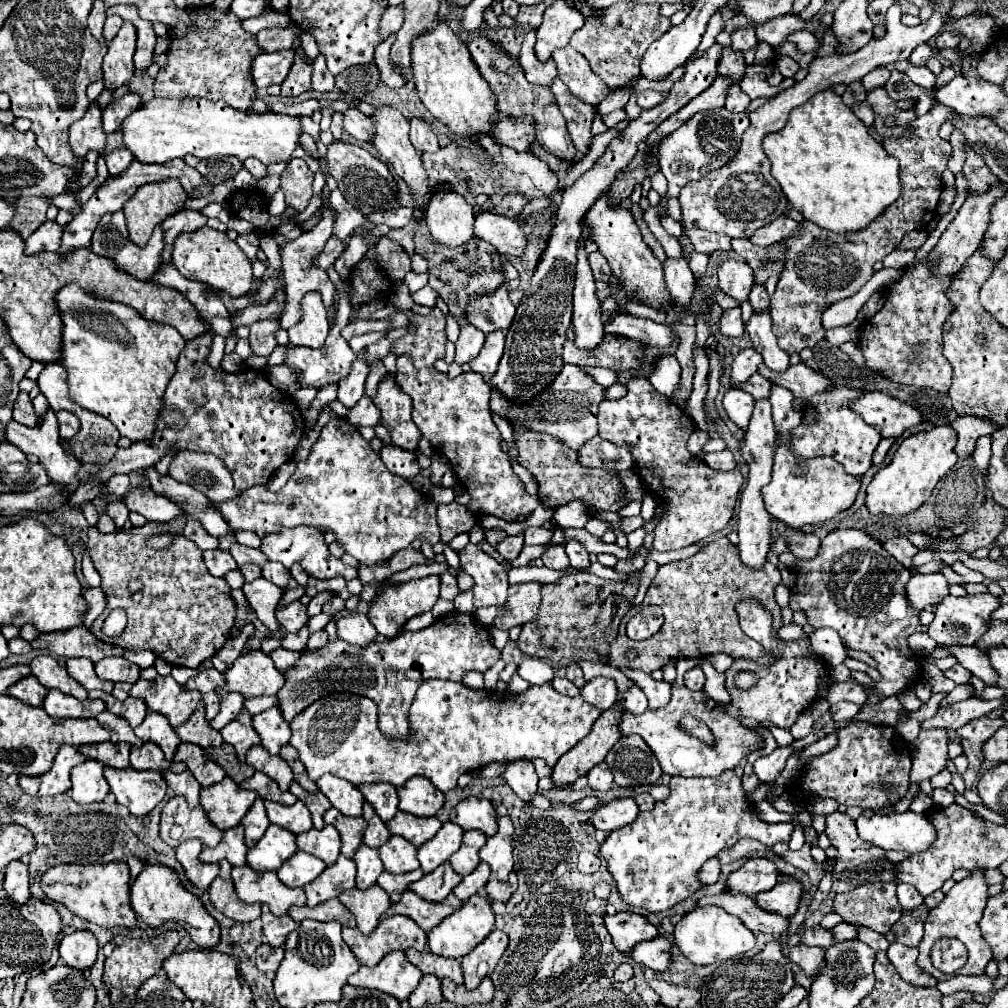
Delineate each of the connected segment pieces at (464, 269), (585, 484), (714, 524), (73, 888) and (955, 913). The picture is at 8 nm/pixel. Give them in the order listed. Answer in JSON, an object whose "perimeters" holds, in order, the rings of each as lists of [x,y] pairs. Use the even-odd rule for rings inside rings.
{"perimeters":[[[[418,221],[416,233],[414,233],[414,247],[416,247],[416,253],[422,255],[428,261],[428,275],[430,275],[428,285],[434,291],[438,291],[438,295],[448,305],[450,313],[460,323],[464,323],[462,321],[462,315],[464,315],[466,301],[468,301],[468,295],[470,293],[484,295],[486,291],[494,291],[504,281],[504,269],[502,269],[502,261],[500,261],[498,251],[490,243],[486,243],[482,239],[476,239],[474,237],[464,247],[450,249],[450,247],[444,247],[440,243],[432,241],[430,235],[428,235],[426,225],[422,221]]],[[[516,433],[516,445],[520,451],[520,465],[524,465],[538,481],[540,499],[546,507],[556,509],[558,505],[566,505],[572,499],[584,499],[590,509],[604,509],[604,511],[618,511],[624,503],[618,499],[622,485],[614,471],[606,473],[602,469],[586,469],[578,463],[578,453],[564,447],[560,441],[540,433]]],[[[630,377],[622,399],[600,403],[598,435],[610,443],[630,445],[634,471],[664,509],[662,513],[654,513],[652,519],[656,521],[652,543],[656,551],[688,547],[722,531],[732,519],[738,493],[744,483],[738,467],[732,469],[732,473],[716,471],[688,451],[686,443],[694,429],[694,421],[686,415],[686,411],[666,395],[660,395],[646,377]]],[[[64,863],[50,867],[42,875],[42,889],[44,893],[62,905],[66,905],[74,915],[92,921],[100,927],[114,929],[114,927],[134,927],[136,913],[130,907],[130,869],[126,863],[104,863],[104,865],[76,865]]],[[[978,869],[978,871],[972,871],[972,875],[970,875],[968,879],[956,883],[956,885],[950,889],[950,893],[944,897],[944,901],[942,901],[938,907],[930,909],[928,919],[926,919],[926,923],[924,923],[924,937],[922,937],[920,945],[918,945],[918,949],[920,949],[918,963],[920,963],[920,967],[922,967],[924,971],[928,971],[930,975],[934,975],[938,981],[950,979],[950,977],[954,977],[954,975],[982,975],[984,969],[986,969],[986,965],[988,965],[988,961],[992,959],[992,951],[990,951],[990,947],[988,947],[986,939],[982,937],[980,927],[978,927],[980,915],[982,915],[982,911],[984,911],[984,907],[986,907],[986,899],[988,899],[988,891],[986,891],[986,889],[988,889],[988,887],[986,887],[986,881],[984,881],[984,877],[982,877],[982,871],[980,871],[980,869]],[[940,939],[958,939],[958,941],[962,941],[962,943],[966,945],[966,949],[968,949],[968,961],[966,961],[966,965],[964,965],[962,969],[958,969],[954,975],[942,973],[940,969],[936,969],[936,967],[932,965],[932,947],[934,947],[934,943],[938,943]]]]}

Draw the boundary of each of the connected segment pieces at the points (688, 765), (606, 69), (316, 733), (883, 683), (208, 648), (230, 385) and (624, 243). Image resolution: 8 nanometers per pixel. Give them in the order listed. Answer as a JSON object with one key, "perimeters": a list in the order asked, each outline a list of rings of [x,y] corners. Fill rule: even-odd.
{"perimeters":[[[[678,659],[676,661],[676,679],[672,683],[672,699],[666,707],[658,709],[658,711],[650,711],[646,709],[642,715],[632,715],[628,711],[624,711],[622,719],[620,719],[620,729],[622,735],[640,735],[652,749],[652,753],[656,755],[660,767],[664,773],[668,775],[680,775],[680,777],[718,777],[722,771],[726,769],[736,769],[736,765],[748,757],[754,751],[764,747],[764,739],[760,735],[756,735],[752,729],[742,727],[734,717],[722,713],[718,707],[710,709],[710,711],[702,711],[702,705],[716,705],[712,699],[708,699],[706,693],[694,693],[690,689],[684,687],[684,673],[692,667],[700,665],[700,659]],[[684,715],[694,715],[696,719],[700,719],[702,723],[708,725],[708,729],[714,735],[714,743],[708,745],[702,739],[696,739],[694,735],[688,735],[682,727],[680,727],[680,719]]],[[[616,3],[608,9],[602,9],[598,15],[588,17],[584,27],[572,35],[570,45],[586,57],[592,71],[604,81],[606,87],[622,89],[642,77],[640,63],[644,53],[670,27],[670,19],[660,15],[658,5]]],[[[442,679],[424,680],[416,692],[416,697],[409,710],[412,737],[407,742],[399,739],[386,739],[378,729],[378,707],[372,699],[364,699],[362,695],[336,693],[318,699],[308,705],[302,713],[298,713],[290,721],[292,739],[290,745],[300,753],[300,759],[308,771],[308,777],[316,781],[324,773],[332,773],[350,781],[352,785],[362,783],[392,783],[394,787],[404,785],[410,777],[424,775],[428,777],[442,793],[456,787],[460,775],[482,769],[492,761],[516,761],[516,759],[536,759],[542,757],[548,765],[554,763],[570,751],[580,739],[584,739],[594,721],[600,717],[600,709],[584,703],[582,697],[566,697],[552,689],[550,683],[532,685],[526,693],[496,693],[486,689],[468,689],[464,683]]],[[[838,529],[828,533],[822,539],[818,557],[812,561],[798,561],[796,567],[796,583],[792,587],[790,609],[792,611],[802,609],[808,615],[808,623],[816,629],[832,627],[834,631],[838,631],[838,635],[850,649],[866,651],[878,663],[880,681],[874,683],[874,691],[882,699],[898,695],[900,691],[914,687],[924,679],[920,657],[916,657],[908,645],[908,637],[912,633],[926,631],[926,627],[918,623],[918,615],[910,609],[906,599],[904,585],[908,583],[910,577],[912,573],[906,567],[900,567],[900,563],[892,559],[892,555],[888,555],[876,539],[858,529]]],[[[172,519],[172,523],[146,523],[142,527],[124,527],[124,529],[114,529],[108,535],[102,535],[92,527],[88,531],[88,551],[92,557],[92,563],[96,571],[102,577],[102,591],[106,593],[106,609],[104,613],[96,619],[96,623],[90,627],[90,631],[100,639],[100,623],[106,619],[106,615],[112,609],[124,609],[128,615],[128,625],[118,637],[106,637],[108,643],[116,643],[134,651],[140,649],[150,649],[170,665],[186,665],[186,667],[200,667],[202,661],[210,659],[216,655],[216,651],[226,643],[226,637],[230,633],[230,627],[234,627],[234,613],[236,613],[236,603],[230,595],[232,587],[226,583],[226,579],[218,579],[210,575],[210,571],[204,567],[204,557],[202,549],[192,541],[182,535],[186,519]],[[162,531],[172,531],[176,533],[176,541],[168,551],[154,551],[144,545],[144,541],[152,533],[162,533]],[[136,579],[142,583],[142,589],[132,593],[128,591],[128,583]]],[[[200,335],[186,343],[178,357],[178,369],[166,387],[164,411],[160,411],[152,439],[132,443],[128,449],[118,449],[116,457],[98,471],[98,479],[108,481],[110,475],[150,467],[160,461],[168,447],[174,447],[214,453],[230,469],[236,489],[248,489],[268,483],[274,471],[292,459],[296,445],[306,433],[304,417],[288,399],[278,397],[278,389],[272,387],[262,373],[242,369],[232,375],[204,365],[204,355],[208,355],[210,343],[212,335]]],[[[602,195],[592,205],[592,211],[584,215],[584,231],[592,231],[590,241],[598,245],[598,251],[610,263],[614,277],[618,277],[628,291],[638,291],[638,299],[644,305],[650,305],[654,309],[666,309],[672,305],[672,297],[668,295],[668,289],[664,283],[662,263],[652,255],[650,247],[642,241],[642,233],[634,223],[632,213],[624,205],[608,207],[608,195]]]]}

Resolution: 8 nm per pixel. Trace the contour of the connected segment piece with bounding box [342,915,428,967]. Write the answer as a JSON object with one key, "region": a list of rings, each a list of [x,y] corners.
{"region":[[[404,915],[382,919],[370,935],[364,935],[358,927],[344,927],[342,937],[352,949],[352,953],[358,957],[358,961],[366,967],[378,965],[384,959],[384,955],[388,955],[394,949],[406,951],[414,947],[418,951],[424,951],[428,941],[428,935],[420,927],[416,927],[412,919]]]}

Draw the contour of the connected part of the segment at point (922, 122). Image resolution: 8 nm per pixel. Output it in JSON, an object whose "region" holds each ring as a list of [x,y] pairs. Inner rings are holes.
{"region":[[[936,103],[926,115],[912,123],[912,135],[882,141],[884,149],[900,163],[902,191],[900,197],[888,205],[882,215],[864,227],[864,231],[834,233],[818,227],[812,221],[802,221],[800,231],[786,237],[786,269],[780,275],[776,293],[772,295],[774,305],[770,305],[772,331],[778,337],[778,345],[786,353],[792,355],[806,347],[814,347],[824,337],[822,313],[834,301],[846,299],[860,291],[860,287],[866,285],[866,281],[874,275],[874,263],[892,253],[908,231],[926,229],[928,223],[936,219],[942,193],[942,171],[946,169],[952,155],[950,141],[944,141],[938,135],[938,129],[952,115],[956,115],[956,111]]]}

